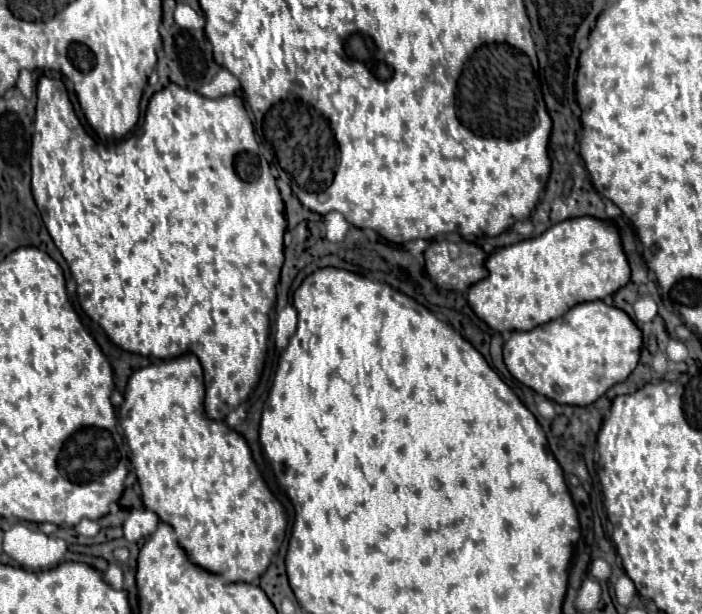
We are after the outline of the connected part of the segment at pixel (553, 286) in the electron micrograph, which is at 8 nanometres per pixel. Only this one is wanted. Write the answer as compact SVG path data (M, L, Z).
M596 218L560 222L536 238L490 254L484 266L488 276L468 290L468 306L496 332L528 332L576 304L612 296L630 280L616 226Z

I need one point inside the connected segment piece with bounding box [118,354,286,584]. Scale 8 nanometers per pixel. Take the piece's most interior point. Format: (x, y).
(198, 475)

